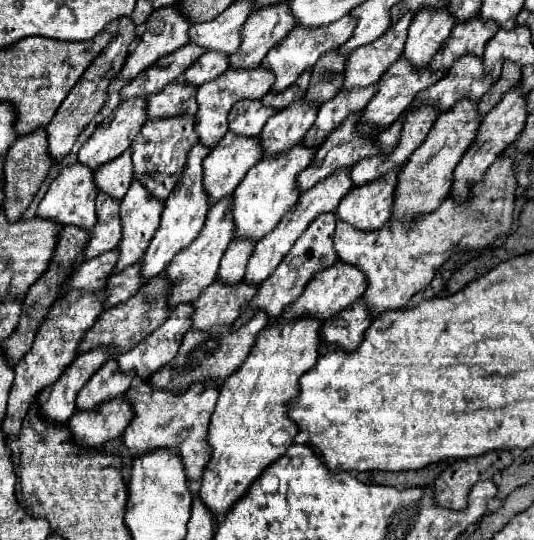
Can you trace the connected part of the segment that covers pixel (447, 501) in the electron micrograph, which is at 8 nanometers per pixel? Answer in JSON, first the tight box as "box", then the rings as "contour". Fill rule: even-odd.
{"box":[434,453,512,511],"contour":[[[488,453],[486,457],[458,459],[434,481],[434,503],[446,509],[462,511],[468,505],[470,489],[484,479],[492,479],[496,471],[512,463],[512,453]]]}

